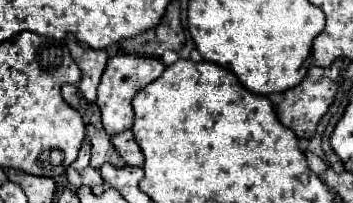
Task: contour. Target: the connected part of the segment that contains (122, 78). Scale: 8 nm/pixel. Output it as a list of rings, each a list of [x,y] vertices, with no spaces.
[[[117,51],[105,67],[105,73],[101,77],[99,89],[97,89],[97,105],[103,115],[103,127],[107,129],[109,135],[117,135],[121,131],[131,129],[133,125],[133,97],[137,95],[139,89],[155,81],[161,73],[165,71],[165,63],[159,57],[139,57],[139,55],[129,55],[123,51]]]

